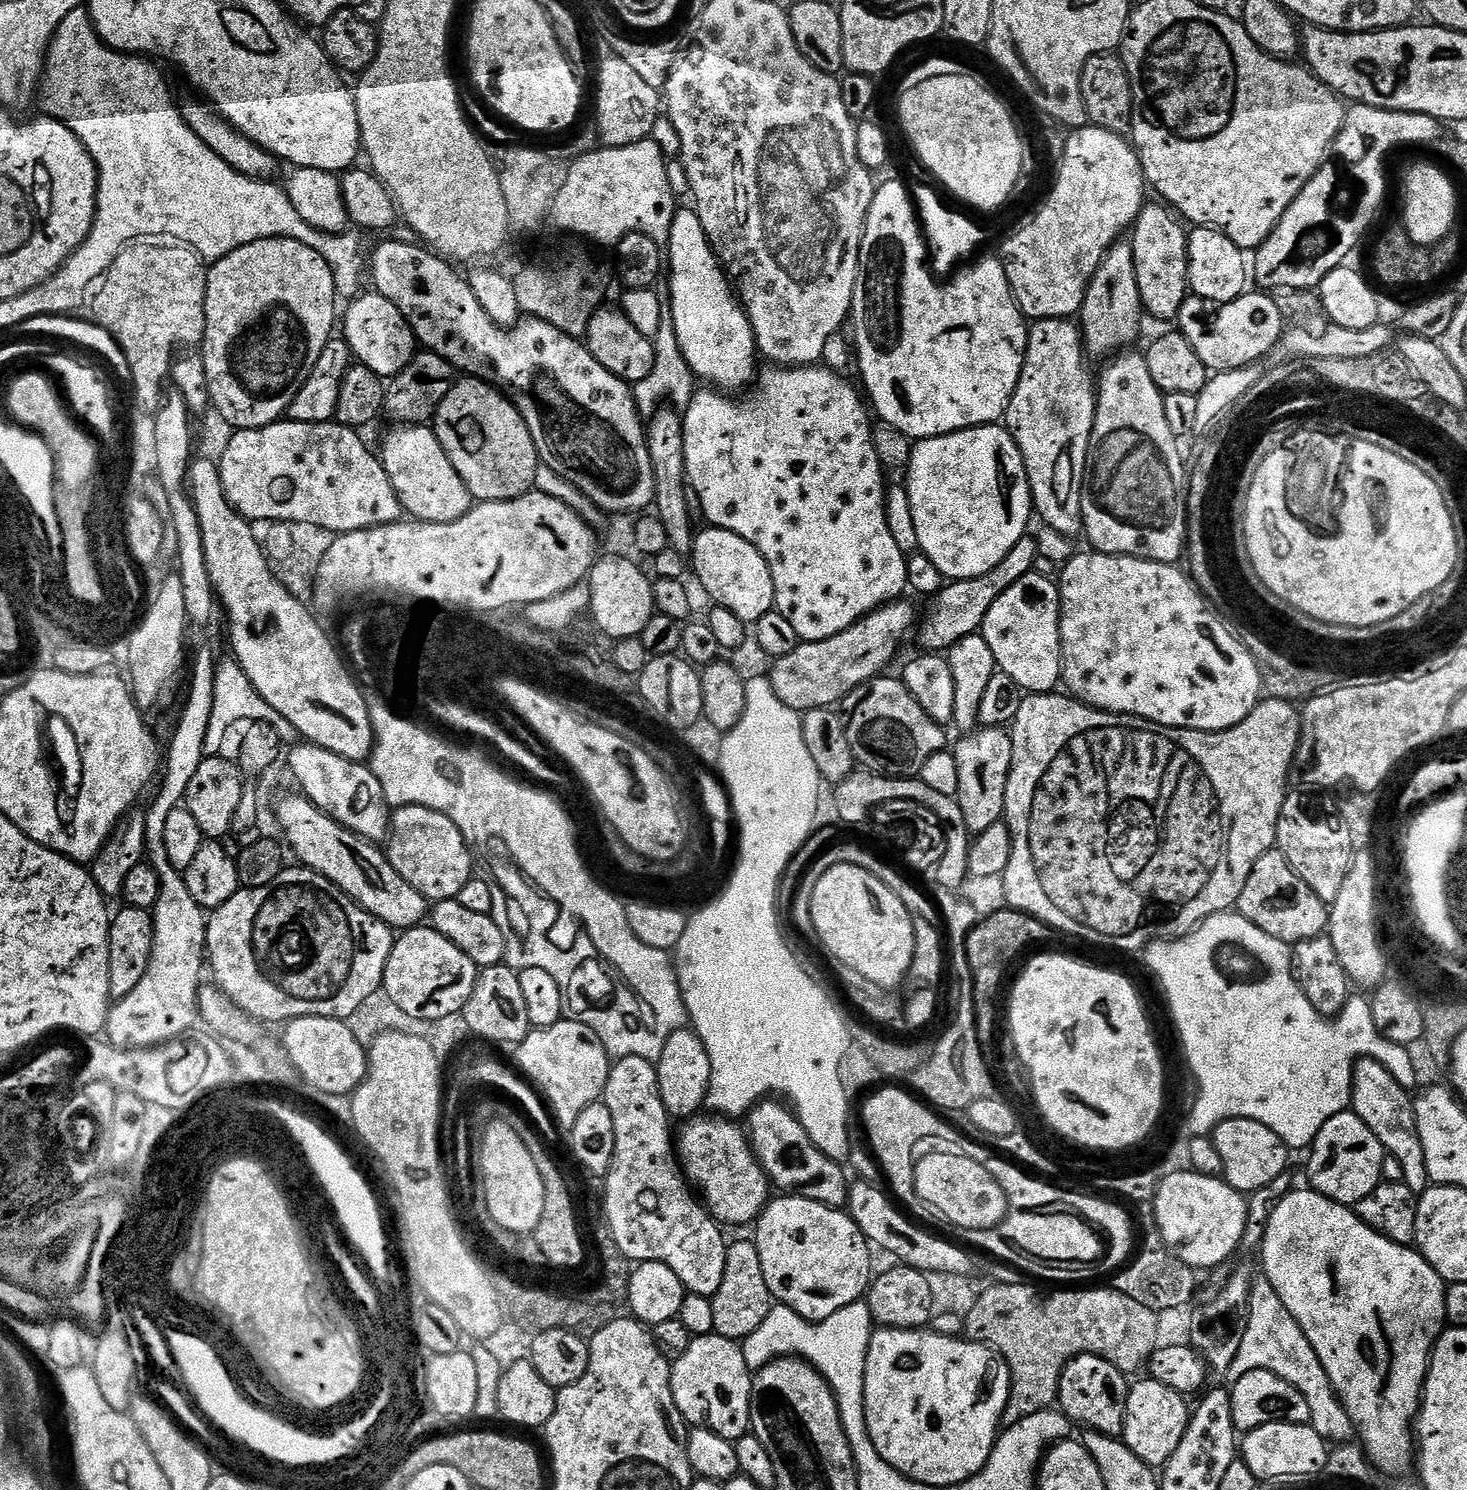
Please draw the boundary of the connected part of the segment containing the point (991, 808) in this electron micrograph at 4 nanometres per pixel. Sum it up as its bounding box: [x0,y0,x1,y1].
[954,726,1011,834]

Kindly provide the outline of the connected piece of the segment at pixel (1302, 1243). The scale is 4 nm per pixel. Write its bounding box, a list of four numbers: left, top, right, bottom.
[1258,1186,1446,1472]

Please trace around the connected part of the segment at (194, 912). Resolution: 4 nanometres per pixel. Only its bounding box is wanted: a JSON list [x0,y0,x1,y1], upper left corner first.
[106,646,216,1048]

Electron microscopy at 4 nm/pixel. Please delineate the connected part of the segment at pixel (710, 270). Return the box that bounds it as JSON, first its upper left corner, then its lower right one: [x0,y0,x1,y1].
[666,207,758,393]

